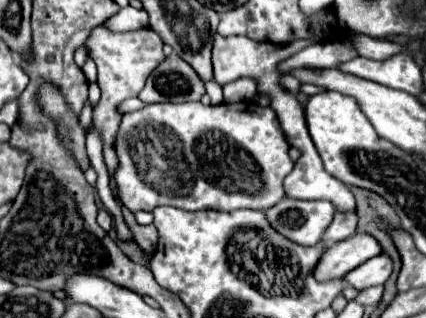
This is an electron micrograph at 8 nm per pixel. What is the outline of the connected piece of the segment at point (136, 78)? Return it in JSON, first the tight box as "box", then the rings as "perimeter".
{"box":[86,25,164,173],"perimeter":[[[104,25],[94,27],[88,37],[90,39],[86,41],[86,51],[98,67],[98,87],[102,91],[100,103],[94,107],[94,129],[102,131],[104,161],[106,161],[108,171],[112,173],[116,169],[116,153],[114,153],[112,145],[114,145],[114,135],[116,135],[120,119],[122,119],[122,115],[116,113],[116,105],[120,105],[124,99],[138,97],[138,93],[144,89],[148,75],[164,61],[162,39],[150,27],[116,33],[116,31],[106,29]]]}

